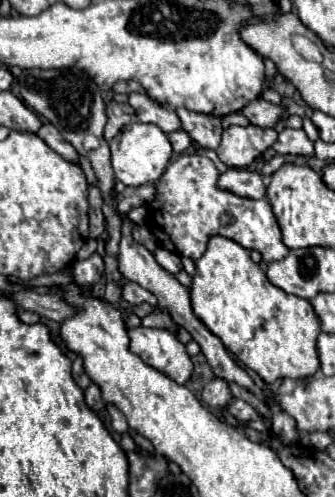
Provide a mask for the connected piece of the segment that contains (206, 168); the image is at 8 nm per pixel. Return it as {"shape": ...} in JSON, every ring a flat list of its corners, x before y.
{"shape":[[181,156,171,162,163,172,157,184,157,196,147,206,151,232,157,238,161,248,197,260,203,256,207,240,215,234,221,234,229,240,235,240,247,250,261,252,265,262,283,260,289,254,289,248,281,242,281,230,273,216,273,210,265,198,251,200,241,198,231,192,217,190,219,172,213,162,205,156]]}

